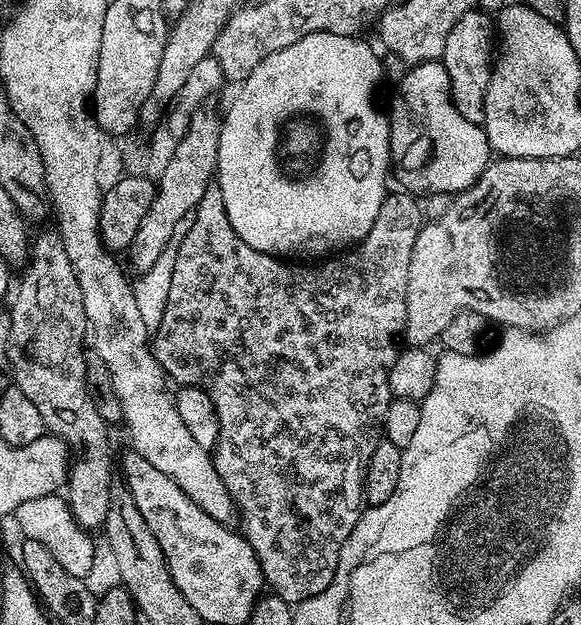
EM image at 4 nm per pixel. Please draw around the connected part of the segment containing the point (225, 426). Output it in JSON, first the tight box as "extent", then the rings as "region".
{"extent":[153,186,425,606],"region":[[[212,186],[205,190],[205,195],[186,225],[188,228],[183,241],[181,236],[178,241],[179,248],[174,249],[175,261],[169,282],[169,302],[165,302],[161,326],[153,329],[153,351],[157,362],[172,381],[190,382],[196,388],[203,388],[205,394],[209,394],[219,419],[219,437],[213,449],[215,469],[221,476],[221,482],[225,482],[225,490],[229,490],[233,498],[238,523],[243,523],[241,534],[257,554],[266,587],[292,606],[298,606],[303,600],[313,598],[313,594],[321,594],[321,590],[325,590],[325,586],[333,582],[341,546],[345,538],[349,538],[353,526],[357,526],[359,513],[365,504],[363,476],[367,473],[369,458],[383,436],[385,410],[389,410],[393,399],[389,386],[389,370],[393,370],[397,355],[395,336],[403,336],[409,262],[413,246],[417,242],[417,234],[425,223],[420,201],[415,200],[418,199],[412,193],[392,191],[381,202],[381,210],[377,210],[377,222],[373,222],[373,230],[369,230],[365,239],[350,250],[322,262],[287,264],[291,262],[269,252],[253,250],[253,246],[245,246],[245,242],[241,242],[237,230],[233,230],[229,222],[229,214],[225,214],[221,190],[218,186]]]}

